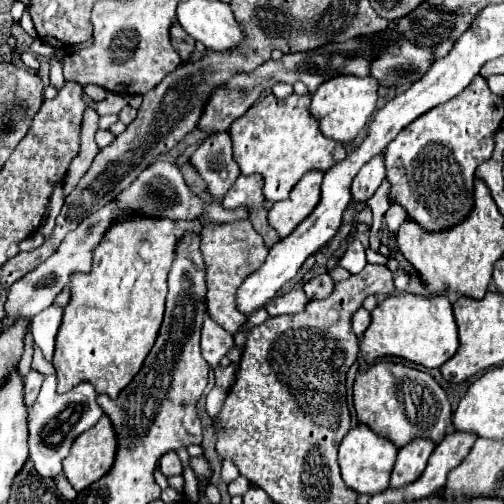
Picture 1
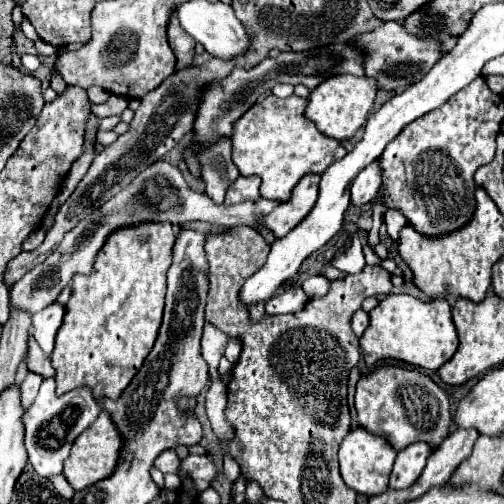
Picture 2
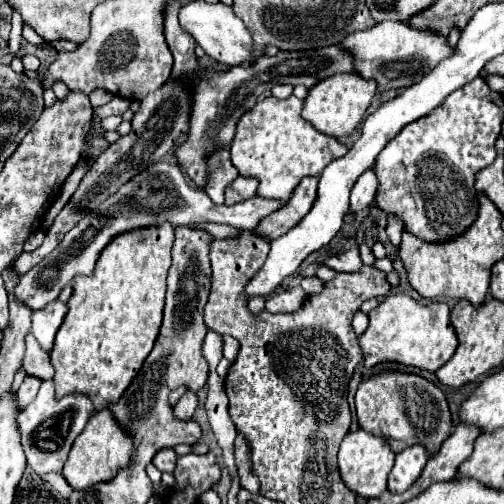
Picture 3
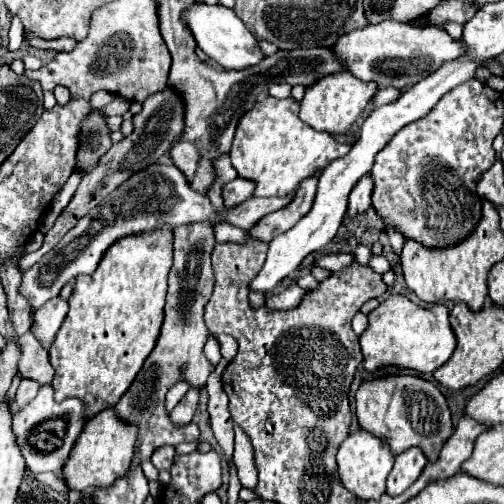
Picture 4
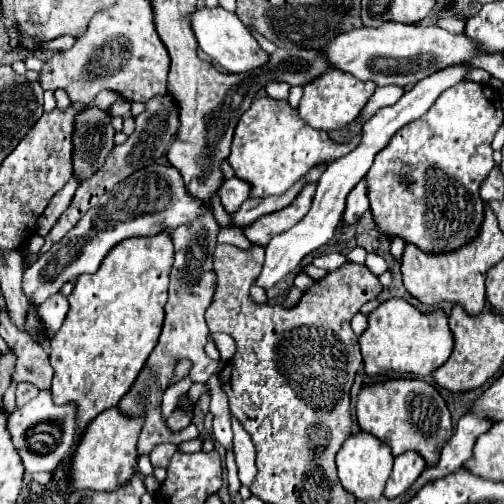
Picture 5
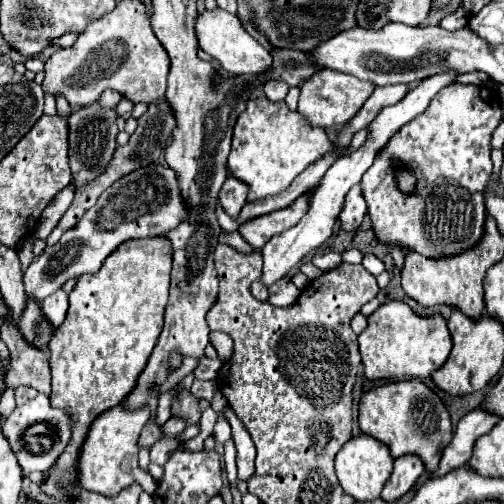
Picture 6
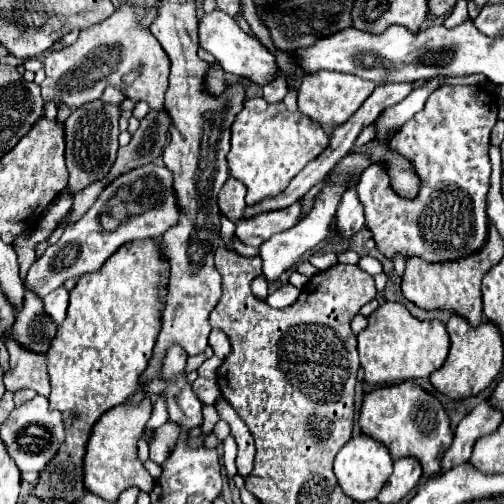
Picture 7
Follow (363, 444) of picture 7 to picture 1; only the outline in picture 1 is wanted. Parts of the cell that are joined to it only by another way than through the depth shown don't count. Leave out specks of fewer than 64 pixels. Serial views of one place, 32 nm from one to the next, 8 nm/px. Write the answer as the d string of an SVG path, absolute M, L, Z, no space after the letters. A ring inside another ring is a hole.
M364 424L354 426L344 436L344 440L338 448L338 462L340 462L340 470L342 470L342 478L344 478L346 486L350 486L356 492L370 494L370 496L384 492L390 484L390 474L392 474L396 454L398 454L398 450L394 448L394 444L390 444L390 440L374 434Z

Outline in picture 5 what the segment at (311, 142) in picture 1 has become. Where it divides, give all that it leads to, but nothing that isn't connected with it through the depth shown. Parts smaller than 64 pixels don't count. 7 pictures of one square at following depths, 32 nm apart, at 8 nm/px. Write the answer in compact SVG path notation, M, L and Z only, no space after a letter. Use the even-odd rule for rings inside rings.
M258 98L250 104L250 108L240 116L236 124L228 162L236 178L246 180L252 186L250 198L266 198L274 194L284 194L312 166L336 160L352 152L360 143L361 136L360 132L348 143L332 142L324 130L314 130L312 126L308 126L300 118L298 110L290 108L286 100Z

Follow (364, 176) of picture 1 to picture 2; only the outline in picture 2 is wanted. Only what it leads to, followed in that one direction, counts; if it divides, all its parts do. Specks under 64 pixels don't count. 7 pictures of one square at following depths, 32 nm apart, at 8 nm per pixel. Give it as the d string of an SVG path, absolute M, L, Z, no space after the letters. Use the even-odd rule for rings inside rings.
M378 160L372 162L370 166L366 166L358 178L354 180L352 184L352 206L356 208L362 208L366 204L370 204L374 198L376 198L376 190L380 188L380 166L378 166Z

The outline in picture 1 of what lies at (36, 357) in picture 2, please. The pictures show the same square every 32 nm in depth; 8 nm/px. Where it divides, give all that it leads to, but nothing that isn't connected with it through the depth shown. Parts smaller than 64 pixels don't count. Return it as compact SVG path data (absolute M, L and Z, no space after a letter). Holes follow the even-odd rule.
M34 346L34 356L32 356L32 370L40 372L40 374L44 374L44 376L54 374L54 366L52 366L52 362L44 360L42 352L40 352L36 346Z

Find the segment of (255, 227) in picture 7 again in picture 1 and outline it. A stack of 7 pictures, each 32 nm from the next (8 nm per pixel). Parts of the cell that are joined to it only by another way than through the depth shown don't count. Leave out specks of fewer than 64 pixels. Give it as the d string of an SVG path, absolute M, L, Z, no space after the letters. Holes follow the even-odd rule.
M308 172L296 188L292 188L290 198L276 202L268 212L268 224L278 232L280 238L288 236L314 208L320 200L320 182L324 172Z

